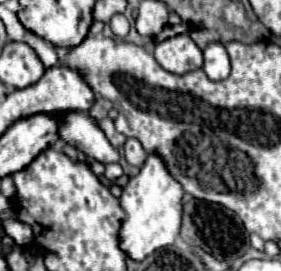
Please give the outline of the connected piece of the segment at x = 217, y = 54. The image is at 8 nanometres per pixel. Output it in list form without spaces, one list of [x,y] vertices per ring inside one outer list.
[[[208,45],[204,49],[204,65],[202,71],[210,81],[222,81],[230,75],[230,59],[224,45]]]

